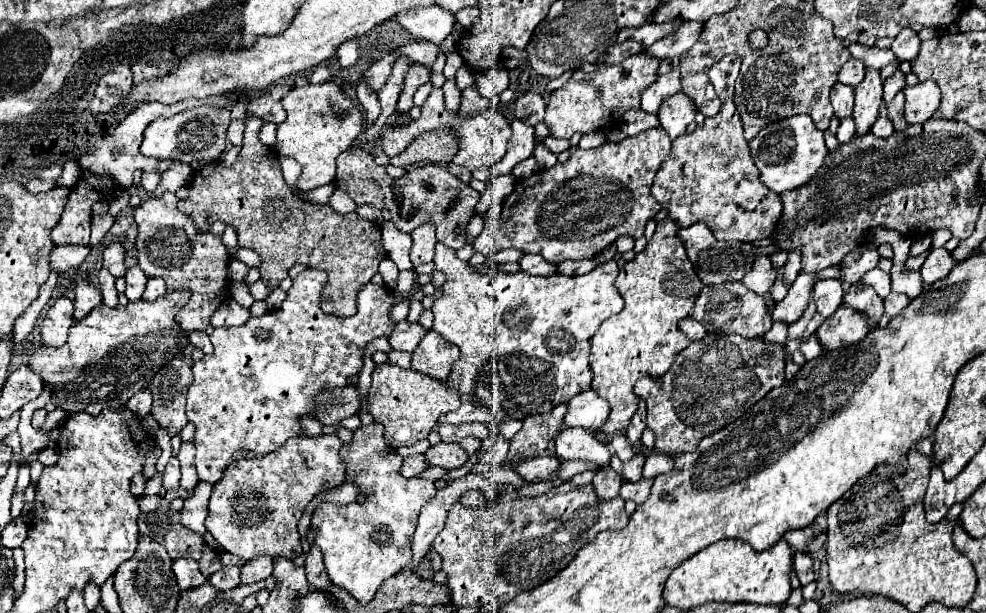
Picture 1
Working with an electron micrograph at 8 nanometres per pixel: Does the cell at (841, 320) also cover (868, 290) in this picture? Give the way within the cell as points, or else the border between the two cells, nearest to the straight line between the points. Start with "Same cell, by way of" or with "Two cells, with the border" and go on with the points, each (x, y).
Two cells, with the border (844, 303), (851, 305), (851, 308), (854, 308), (857, 312), (863, 314), (863, 316), (866, 316), (868, 323), (871, 325), (871, 328)

